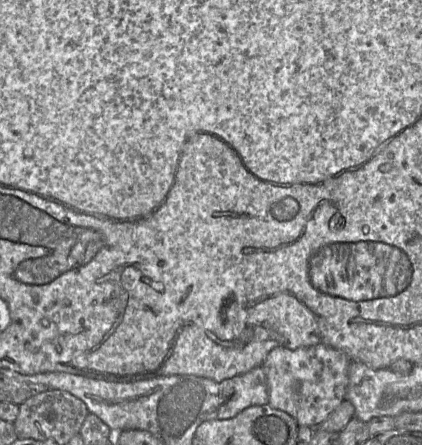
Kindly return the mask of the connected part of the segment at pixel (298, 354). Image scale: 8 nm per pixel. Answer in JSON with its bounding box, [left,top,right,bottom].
[261,344,351,426]

